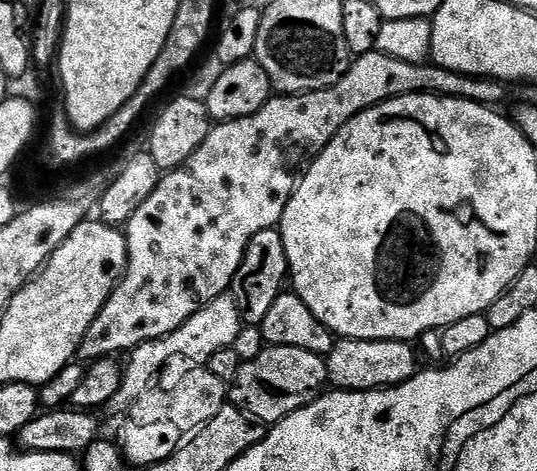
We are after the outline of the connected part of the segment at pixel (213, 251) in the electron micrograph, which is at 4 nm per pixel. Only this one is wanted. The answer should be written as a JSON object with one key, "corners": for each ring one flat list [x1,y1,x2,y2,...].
{"corners":[[375,49,367,55,357,56,351,62,348,73,344,73,344,77,340,81,336,81,336,85,332,85,328,89,306,91,303,95,283,95,278,93,269,99,259,111,252,113,248,117,240,117,227,123,215,122,211,126,208,137,204,137,204,145,200,145,200,149,196,149,196,153,192,153,192,157,188,157,188,161,184,161,184,165,180,165,175,171,165,172,159,178,156,189,152,189,152,197,148,197,148,201,144,201,144,205,140,205,140,209,136,209,136,213,132,213,132,217,124,224,126,270,122,272,118,283,114,287,114,292,108,297,108,301,102,306,100,313,86,331,86,337,83,339,80,348,80,355,83,355,81,358,86,361,93,361,107,357,118,357,121,356,121,351,129,353,142,343,147,343,153,339,162,339,168,333,180,329,180,325,184,325,184,321,191,319,210,300,227,294,230,290,230,283,234,279,236,269,240,269,240,261,244,261,244,253,248,249,248,241,252,241,252,237,256,237,256,233,260,233,269,227,277,228,281,224,282,214,296,186,296,175,290,172,294,167,294,163,300,162,301,159,303,161,307,160,317,155,318,152,323,151,332,141,332,137,352,117,356,117,362,111,367,111,369,107,375,107,376,104,383,103,386,99,395,99,401,95,433,93,457,97,459,99,470,99,474,103,498,105,498,102,505,97,506,91,507,88,503,84,492,79,475,79,468,75,457,75,454,71,445,71,443,67,400,61,396,57,388,57]]}

